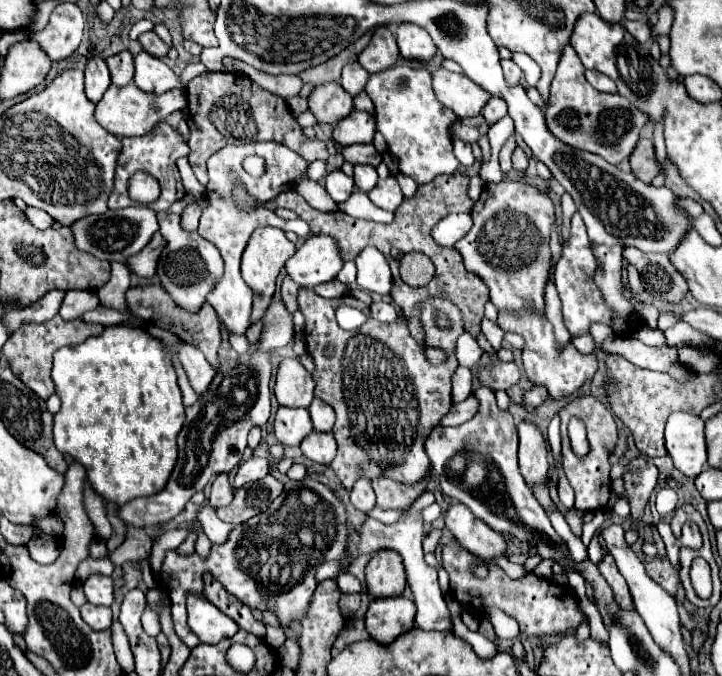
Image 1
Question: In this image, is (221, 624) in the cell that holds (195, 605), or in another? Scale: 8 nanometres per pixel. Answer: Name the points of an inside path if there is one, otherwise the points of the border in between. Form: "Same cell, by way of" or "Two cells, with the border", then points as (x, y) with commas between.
Same cell, by way of (208, 615)

